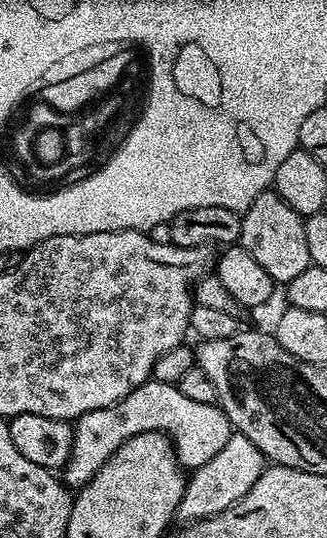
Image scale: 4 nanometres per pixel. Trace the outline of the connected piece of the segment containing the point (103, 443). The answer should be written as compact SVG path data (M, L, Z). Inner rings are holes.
M153 380L140 384L124 400L112 404L108 408L96 408L84 416L80 416L73 423L74 439L72 440L72 452L64 467L64 481L67 487L81 488L104 468L104 464L114 455L116 448L124 444L137 434L144 432L161 432L170 439L174 445L174 451L178 457L178 462L187 471L194 471L224 444L228 444L232 427L228 416L223 412L221 406L217 404L199 404L196 400L191 400L189 396L184 396L176 384L164 384Z

